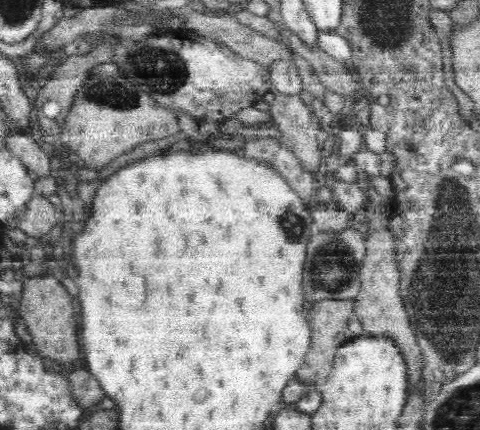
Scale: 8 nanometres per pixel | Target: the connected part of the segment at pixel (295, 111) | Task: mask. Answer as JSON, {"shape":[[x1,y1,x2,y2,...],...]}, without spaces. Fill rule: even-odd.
{"shape":[[277,92,269,112,274,124,282,132,282,143,287,145,302,162,305,169,314,174,320,164,321,149,316,141,321,130,319,116,314,108,307,106,298,94]]}

